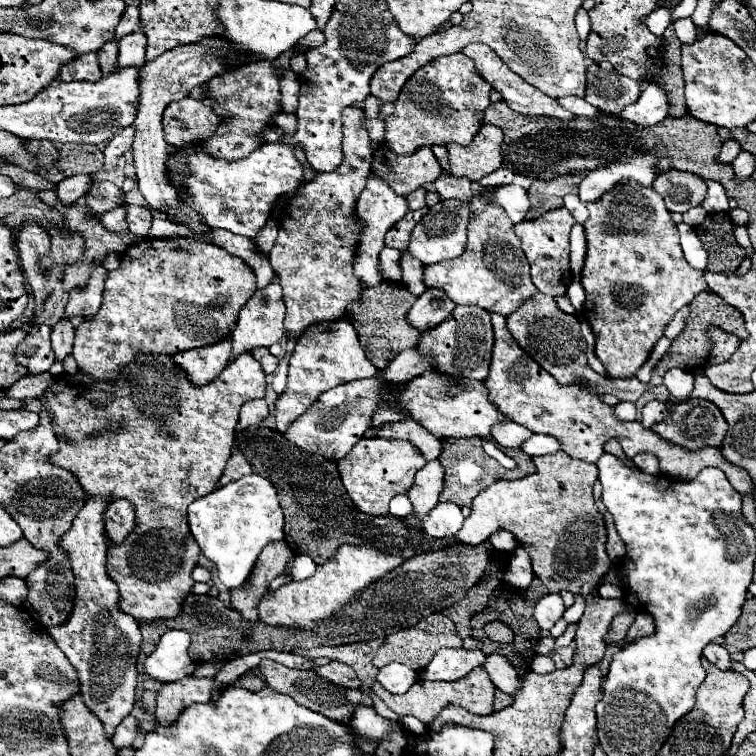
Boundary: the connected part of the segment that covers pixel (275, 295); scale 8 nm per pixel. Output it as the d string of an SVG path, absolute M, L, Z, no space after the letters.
M275 275L273 281L263 287L257 289L251 299L243 305L243 309L239 311L235 329L233 329L233 351L231 351L231 359L235 359L237 355L241 355L243 351L251 351L255 347L269 347L273 343L279 343L285 333L283 333L283 319L285 319L285 303L283 303L283 293L281 293L281 279Z

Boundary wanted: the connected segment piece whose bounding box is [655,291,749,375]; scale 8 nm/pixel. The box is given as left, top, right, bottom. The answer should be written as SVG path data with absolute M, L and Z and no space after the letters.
M707 291L707 293L699 293L691 303L689 303L689 317L685 321L685 329L671 341L671 347L667 349L667 353L663 355L663 359L657 363L655 371L659 375L663 375L665 371L673 369L673 367L679 367L679 369L685 369L685 371L691 371L695 367L703 367L709 359L709 351L711 351L711 343L707 341L705 337L705 331L709 325L717 325L721 327L723 331L727 333L733 333L741 339L747 339L749 337L749 331L745 329L745 319L743 315L739 315L739 309L731 307L725 299L721 299L719 295L715 295L713 291Z

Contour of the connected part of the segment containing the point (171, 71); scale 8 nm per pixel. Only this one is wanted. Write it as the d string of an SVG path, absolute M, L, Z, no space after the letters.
M205 37L193 45L191 43L179 45L171 51L163 53L161 57L157 57L155 61L147 63L145 67L141 67L141 97L139 97L137 117L133 123L137 127L137 135L133 141L133 155L135 155L135 177L139 181L139 191L143 193L149 207L165 211L167 207L177 205L177 189L165 177L165 159L173 147L167 145L163 139L163 127L161 127L163 109L171 101L183 99L193 87L203 85L213 75L225 73L227 67L231 67L233 63L245 65L245 63L251 63L257 59L259 57L255 57L255 55L237 53L231 47L231 43L227 43L227 39Z

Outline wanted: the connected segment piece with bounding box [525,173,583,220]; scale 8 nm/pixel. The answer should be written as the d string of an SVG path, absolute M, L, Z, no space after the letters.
M569 173L561 175L551 181L535 181L527 191L531 202L525 220L533 220L563 205L563 197L567 193L577 193L579 183L583 181L583 173Z

